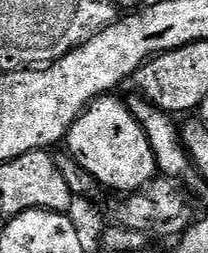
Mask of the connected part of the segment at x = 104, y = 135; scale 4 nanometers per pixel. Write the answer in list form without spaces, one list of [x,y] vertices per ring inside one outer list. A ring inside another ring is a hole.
[[[106,96],[95,99],[85,111],[71,124],[69,136],[67,139],[67,153],[91,176],[95,176],[98,187],[109,190],[118,190],[118,195],[128,196],[135,190],[142,190],[148,182],[158,177],[157,161],[155,152],[147,140],[145,130],[141,123],[137,121],[136,116],[129,111],[128,105],[124,101],[120,102],[117,96]]]

